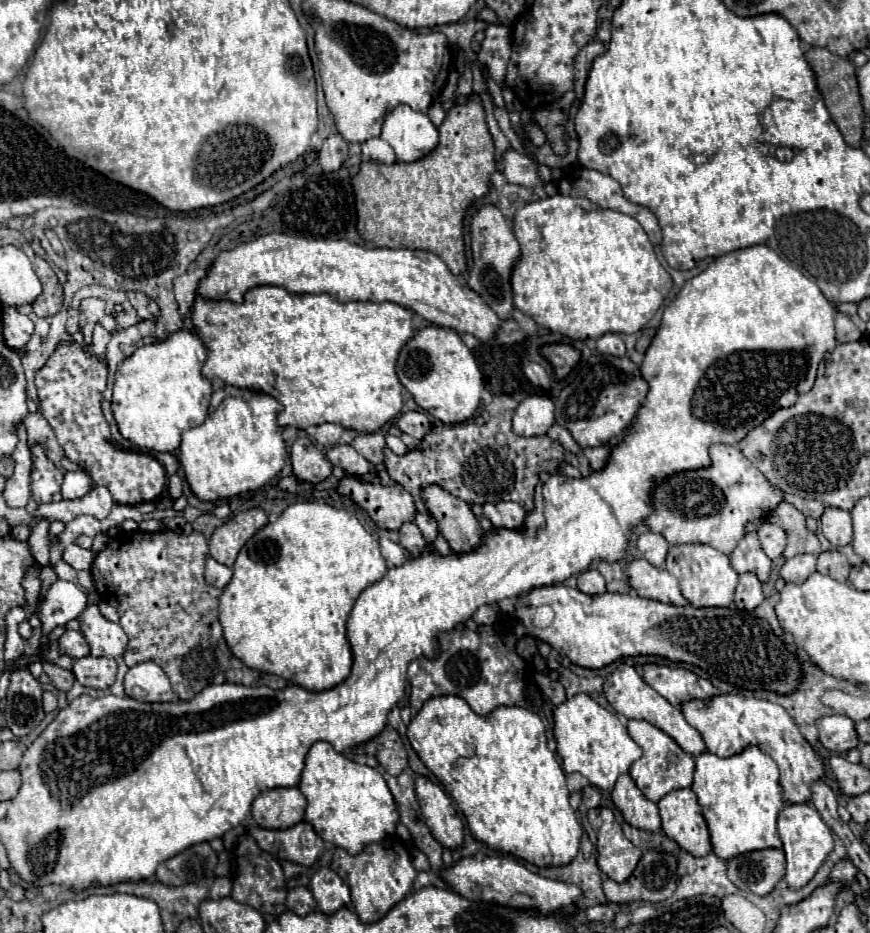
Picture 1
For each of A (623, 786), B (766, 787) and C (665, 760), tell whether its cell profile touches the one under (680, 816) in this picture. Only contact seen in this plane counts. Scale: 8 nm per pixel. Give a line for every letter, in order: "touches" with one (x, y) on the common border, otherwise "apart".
A: touches (659, 816)
B: touches (704, 817)
C: touches (671, 791)

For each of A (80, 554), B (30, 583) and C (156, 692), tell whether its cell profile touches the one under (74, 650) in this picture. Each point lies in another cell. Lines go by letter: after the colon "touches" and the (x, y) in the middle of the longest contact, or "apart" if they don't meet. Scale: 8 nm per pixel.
A: apart
B: apart
C: apart

